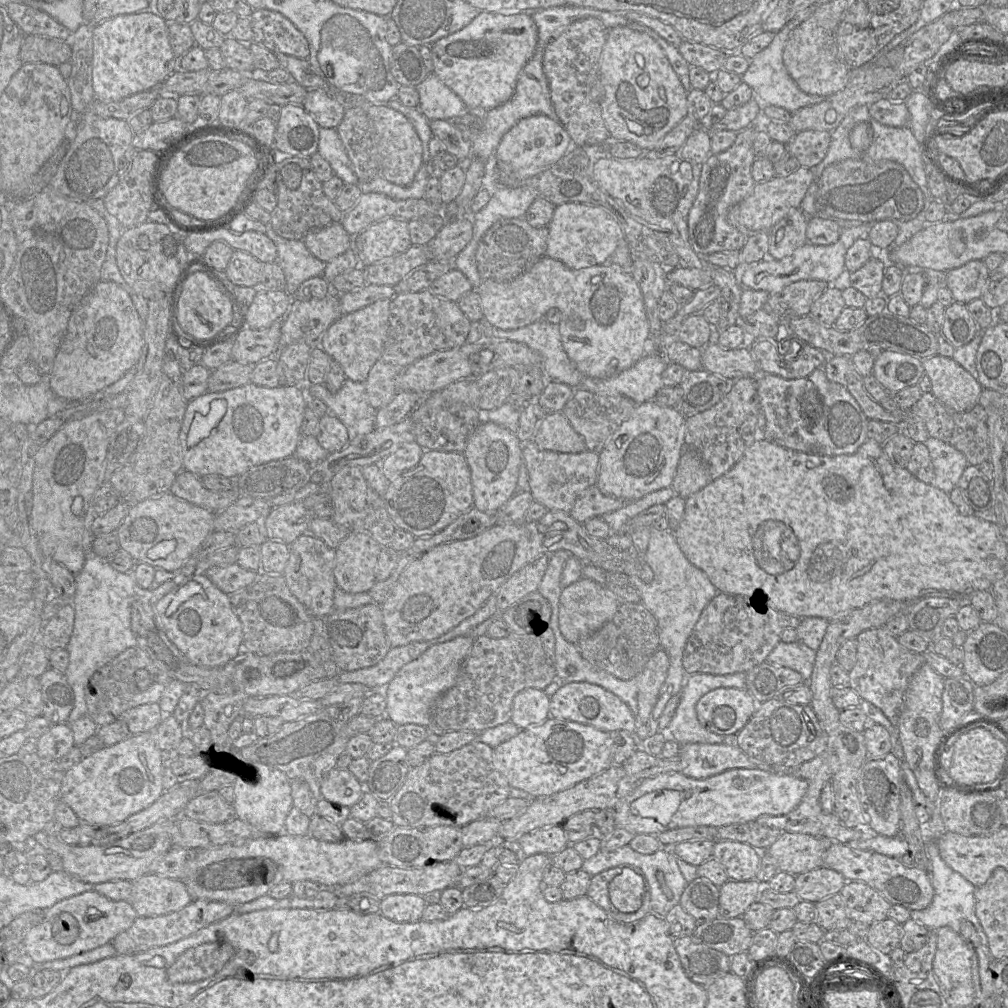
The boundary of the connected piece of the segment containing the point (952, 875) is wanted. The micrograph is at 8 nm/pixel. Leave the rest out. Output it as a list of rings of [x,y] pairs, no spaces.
[[[937,842],[928,843],[928,857],[931,863],[931,881],[935,891],[932,903],[923,910],[910,911],[910,919],[927,927],[930,931],[936,931],[940,927],[950,927],[960,933],[962,920],[970,921],[983,945],[988,945],[987,936],[978,920],[975,912],[975,891],[977,887],[958,872],[950,868],[939,853]]]

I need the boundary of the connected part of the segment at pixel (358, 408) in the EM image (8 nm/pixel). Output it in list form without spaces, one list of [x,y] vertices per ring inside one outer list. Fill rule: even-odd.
[[[346,379],[336,393],[329,391],[325,384],[305,384],[304,391],[308,397],[323,401],[328,413],[341,420],[352,435],[367,434],[376,428],[378,410],[369,404],[364,382]]]

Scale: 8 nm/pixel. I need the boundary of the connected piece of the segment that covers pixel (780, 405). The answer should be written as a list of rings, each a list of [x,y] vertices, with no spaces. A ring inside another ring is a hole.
[[[822,367],[816,368],[806,377],[795,379],[785,379],[770,373],[758,373],[754,377],[756,377],[761,411],[766,417],[765,440],[806,454],[837,456],[855,453],[868,439],[869,419],[847,388],[830,381]]]

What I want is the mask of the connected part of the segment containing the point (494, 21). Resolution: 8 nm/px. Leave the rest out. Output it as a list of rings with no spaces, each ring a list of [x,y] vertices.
[[[480,11],[467,26],[431,45],[433,73],[461,98],[467,111],[486,112],[513,96],[518,77],[533,56],[537,42],[538,29],[531,13],[505,15]]]

